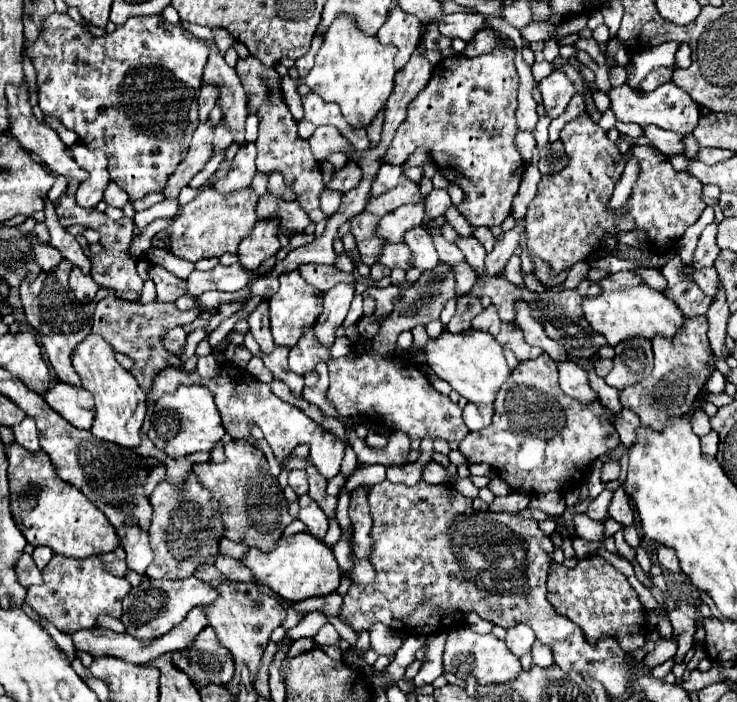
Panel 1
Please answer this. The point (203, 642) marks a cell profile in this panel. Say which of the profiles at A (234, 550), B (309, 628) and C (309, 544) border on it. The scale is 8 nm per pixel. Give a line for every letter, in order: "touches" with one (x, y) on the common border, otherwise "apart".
A: apart
B: apart
C: apart

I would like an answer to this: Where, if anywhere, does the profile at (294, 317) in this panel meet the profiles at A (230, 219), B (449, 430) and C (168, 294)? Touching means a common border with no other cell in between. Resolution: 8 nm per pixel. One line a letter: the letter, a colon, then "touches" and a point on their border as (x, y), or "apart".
A: apart
B: touches (301, 336)
C: apart

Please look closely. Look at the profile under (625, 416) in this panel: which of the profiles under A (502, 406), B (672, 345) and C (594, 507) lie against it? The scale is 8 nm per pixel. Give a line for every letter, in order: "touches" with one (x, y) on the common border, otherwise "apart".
A: touches (615, 428)
B: touches (633, 412)
C: apart

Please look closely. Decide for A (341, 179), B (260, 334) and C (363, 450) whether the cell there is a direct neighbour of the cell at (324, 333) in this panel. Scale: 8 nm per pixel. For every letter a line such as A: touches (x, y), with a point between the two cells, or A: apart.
A: apart
B: apart
C: apart

